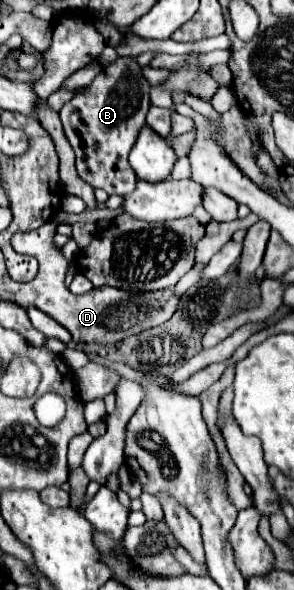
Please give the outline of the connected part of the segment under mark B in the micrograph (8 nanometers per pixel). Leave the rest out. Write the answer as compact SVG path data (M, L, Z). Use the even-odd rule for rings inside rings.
M118 57L114 63L106 65L96 75L96 79L86 87L86 91L76 93L76 97L60 109L64 133L66 133L70 145L76 153L78 175L86 183L90 183L92 187L104 189L108 195L132 193L138 179L136 179L136 173L132 171L132 167L128 163L128 153L130 153L132 145L136 143L140 129L144 127L148 107L150 107L150 83L146 81L142 67L138 65L138 61L134 57Z

